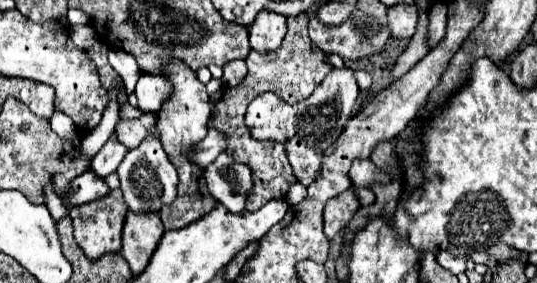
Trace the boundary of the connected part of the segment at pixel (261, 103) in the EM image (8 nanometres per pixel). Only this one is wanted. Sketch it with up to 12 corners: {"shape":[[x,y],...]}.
{"shape":[[332,69],[288,105],[264,93],[248,105],[254,139],[278,141],[310,185],[358,97],[352,69]]}

